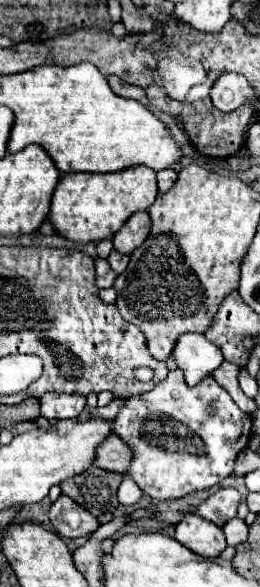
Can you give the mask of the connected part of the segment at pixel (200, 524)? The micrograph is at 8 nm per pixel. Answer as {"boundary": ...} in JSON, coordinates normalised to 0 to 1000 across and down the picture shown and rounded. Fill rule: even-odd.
{"boundary":[[[723,876],[700,882],[700,889],[677,896],[669,917],[785,951],[838,951],[869,934],[854,899],[754,876]]]}

